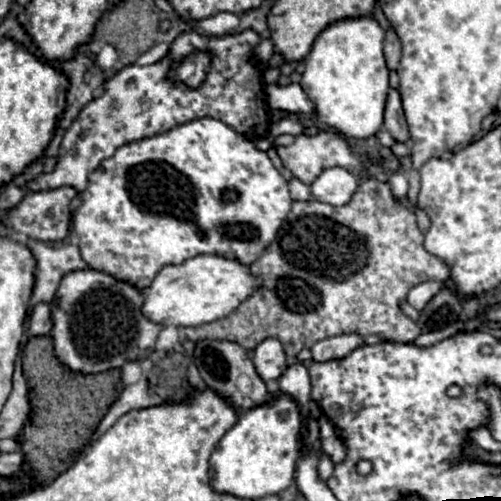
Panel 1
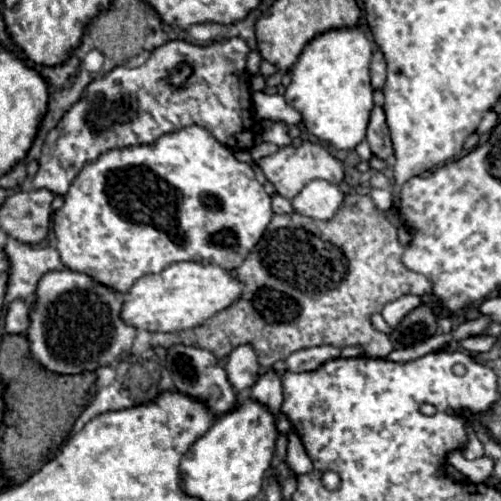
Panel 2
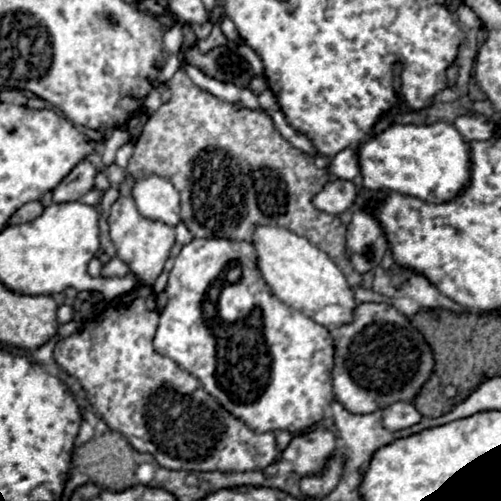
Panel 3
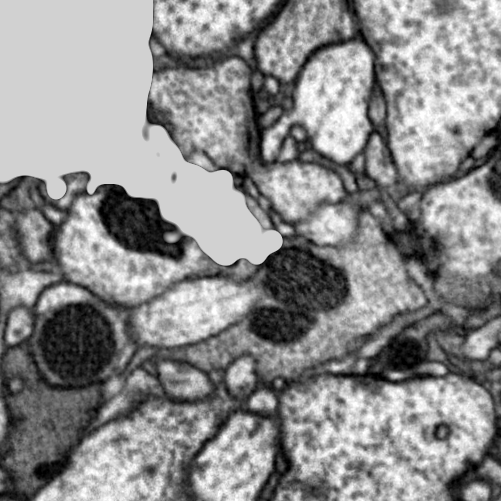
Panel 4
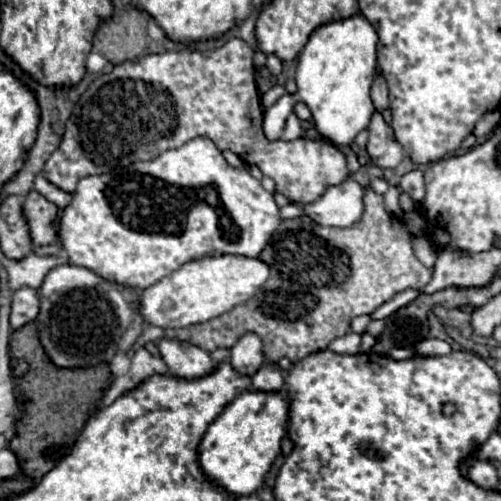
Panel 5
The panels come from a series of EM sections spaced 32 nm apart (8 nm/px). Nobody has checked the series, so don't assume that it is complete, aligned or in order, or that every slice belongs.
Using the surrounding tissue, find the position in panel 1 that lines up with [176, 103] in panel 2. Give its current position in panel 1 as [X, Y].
[192, 96]

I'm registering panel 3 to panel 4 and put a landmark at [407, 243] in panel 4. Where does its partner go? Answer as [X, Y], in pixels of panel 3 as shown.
[135, 117]

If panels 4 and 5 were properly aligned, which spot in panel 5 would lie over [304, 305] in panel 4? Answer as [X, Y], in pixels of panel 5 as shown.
[308, 285]

